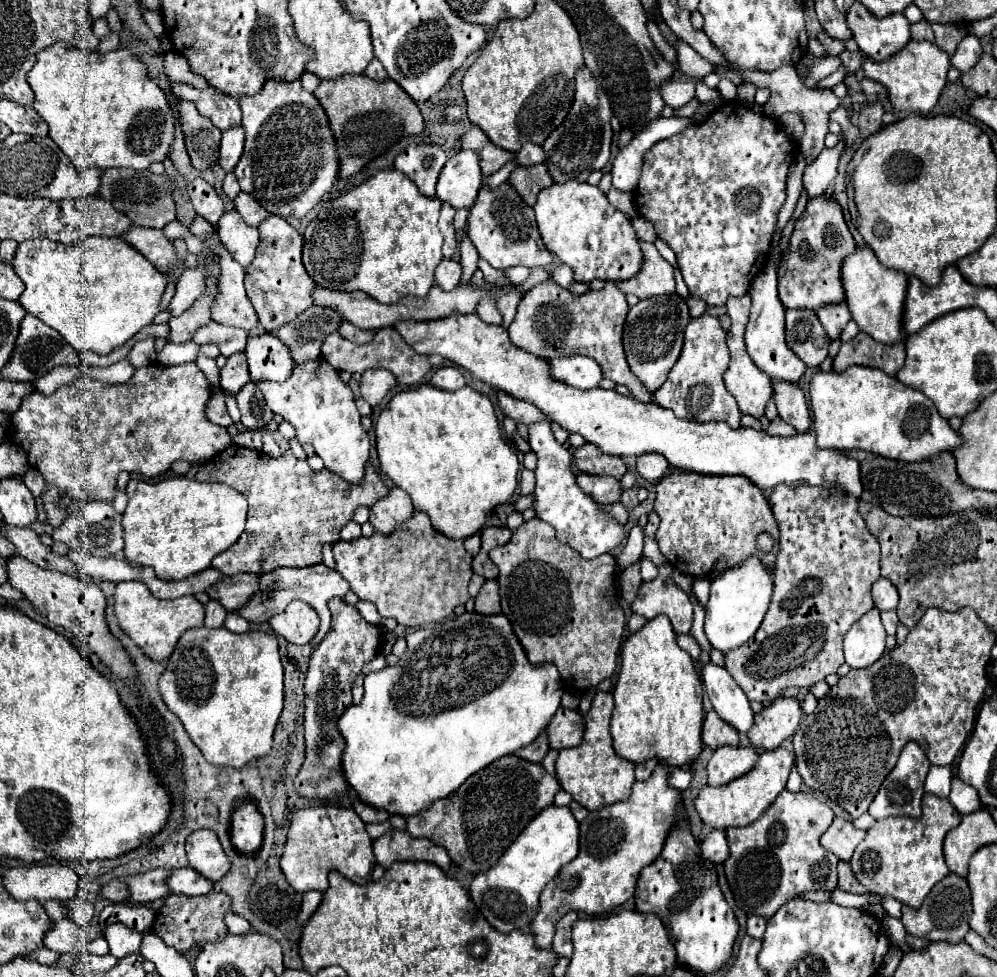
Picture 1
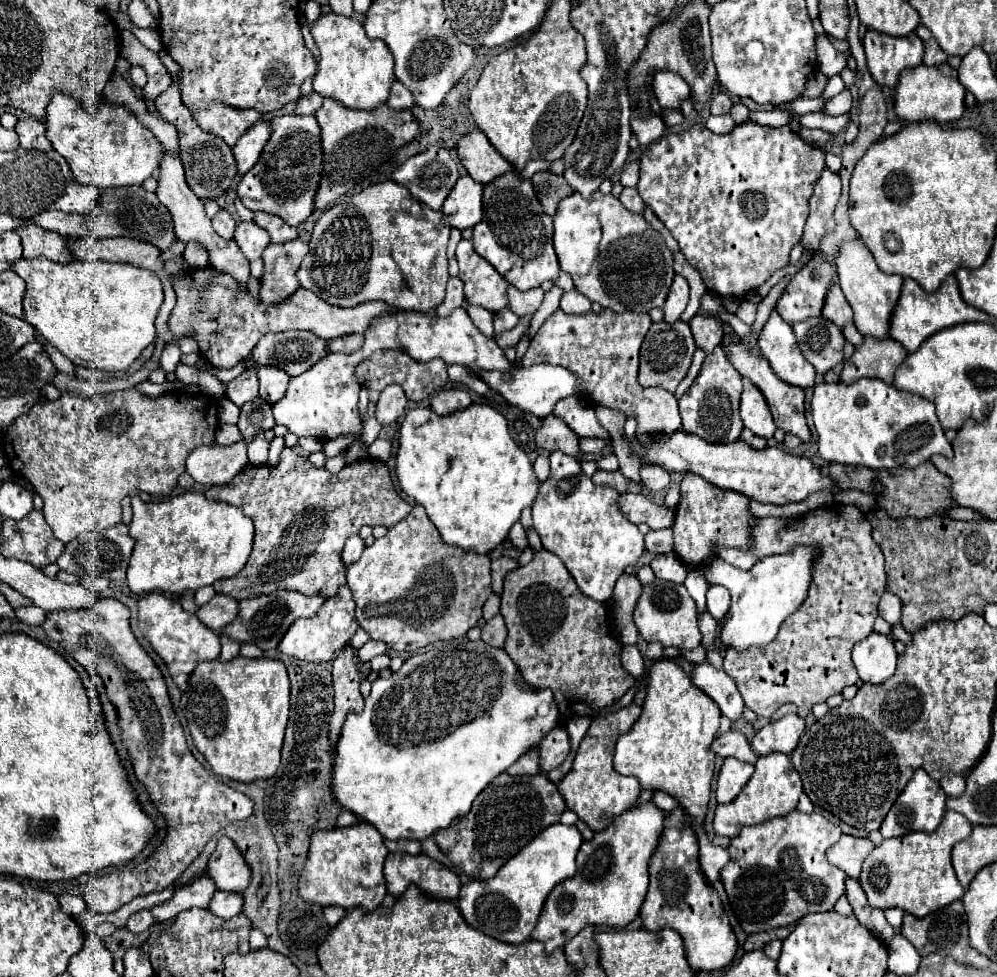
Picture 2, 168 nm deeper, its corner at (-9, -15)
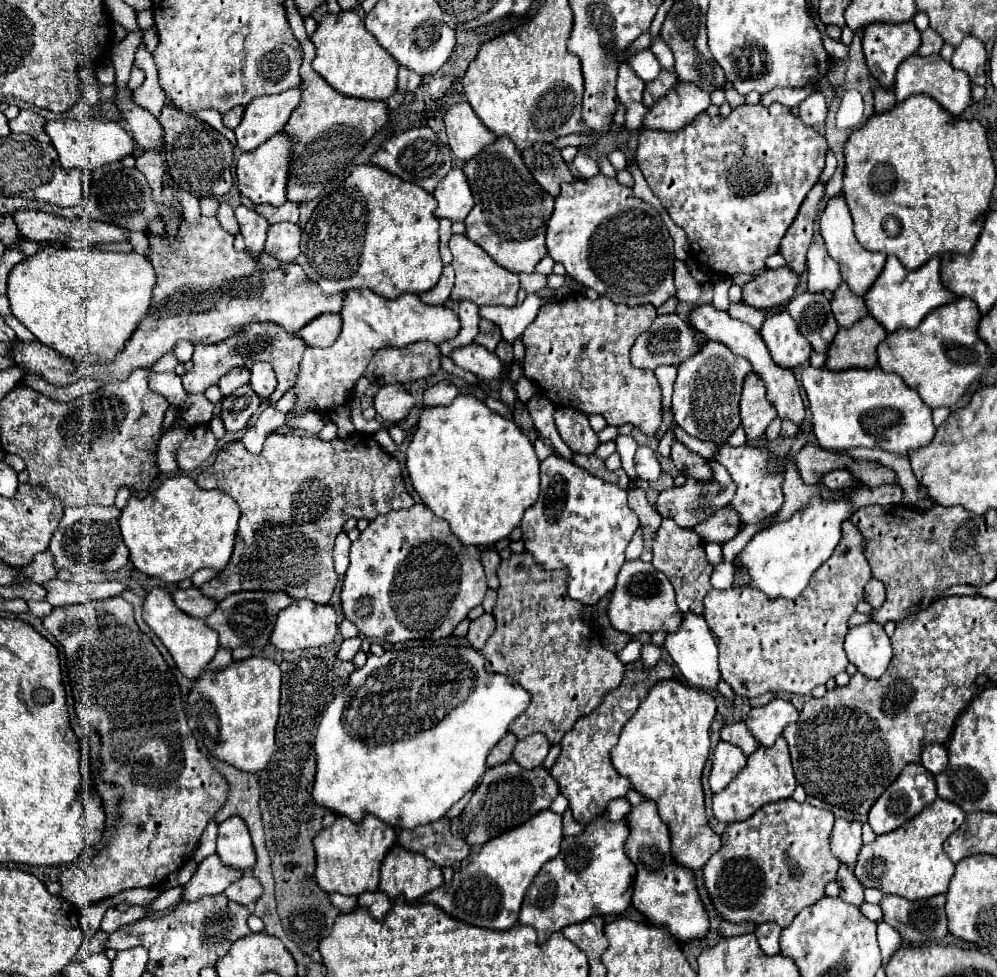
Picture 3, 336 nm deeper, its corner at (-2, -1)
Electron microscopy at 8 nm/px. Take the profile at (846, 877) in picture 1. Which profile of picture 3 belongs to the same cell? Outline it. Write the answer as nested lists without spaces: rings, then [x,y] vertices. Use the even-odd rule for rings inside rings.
[[[842,863],[840,869],[838,869],[838,875],[836,875],[836,881],[840,885],[840,897],[846,903],[852,903],[852,905],[860,907],[860,903],[864,901],[864,889],[862,889],[860,881],[854,877],[852,867]]]

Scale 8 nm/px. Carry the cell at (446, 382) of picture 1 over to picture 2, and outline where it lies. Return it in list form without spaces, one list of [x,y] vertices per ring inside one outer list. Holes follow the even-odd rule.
[[[443,389],[431,399],[431,409],[439,415],[447,415],[471,405],[471,397],[465,389]]]

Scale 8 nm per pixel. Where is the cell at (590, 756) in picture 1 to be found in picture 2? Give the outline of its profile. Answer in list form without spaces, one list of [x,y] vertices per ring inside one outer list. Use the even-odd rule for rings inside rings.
[[[627,705],[609,717],[593,719],[587,735],[583,737],[577,749],[577,755],[573,759],[573,769],[557,785],[561,795],[565,797],[567,809],[577,813],[577,817],[585,821],[593,831],[605,829],[613,817],[631,809],[637,803],[637,795],[641,793],[641,785],[635,777],[623,777],[613,769],[613,745],[619,733],[631,729],[639,713],[641,713],[639,705]]]

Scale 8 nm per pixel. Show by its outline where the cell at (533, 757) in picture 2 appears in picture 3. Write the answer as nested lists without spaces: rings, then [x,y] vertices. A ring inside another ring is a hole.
[[[506,733],[506,737],[502,737],[502,741],[498,741],[498,745],[490,751],[490,757],[488,757],[488,767],[494,767],[494,765],[502,765],[506,761],[510,761],[512,757],[512,749],[516,745],[516,737],[512,733]]]

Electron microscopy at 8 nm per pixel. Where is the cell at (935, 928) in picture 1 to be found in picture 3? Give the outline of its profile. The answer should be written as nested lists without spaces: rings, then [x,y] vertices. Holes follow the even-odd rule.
[[[884,895],[880,901],[880,909],[884,913],[882,921],[892,925],[906,943],[912,945],[936,943],[948,935],[944,903],[946,903],[944,895],[920,901]]]

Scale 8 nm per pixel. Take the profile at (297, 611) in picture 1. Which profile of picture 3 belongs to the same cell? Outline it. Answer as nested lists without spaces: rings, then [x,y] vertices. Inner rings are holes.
[[[300,599],[278,613],[270,643],[280,651],[300,651],[300,649],[328,645],[334,641],[336,633],[338,633],[338,615],[332,605],[316,605],[312,601]]]

